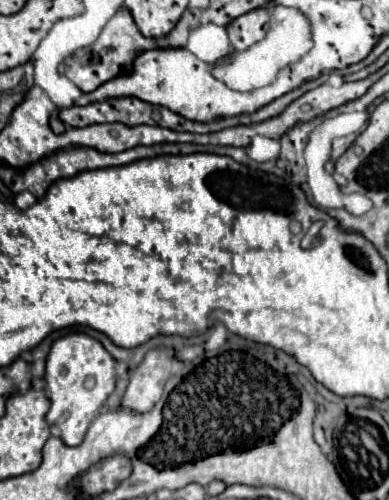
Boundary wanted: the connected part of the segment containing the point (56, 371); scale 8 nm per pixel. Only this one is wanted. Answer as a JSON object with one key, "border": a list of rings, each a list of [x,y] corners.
{"border":[[[70,333],[52,343],[50,355],[46,359],[46,383],[50,391],[50,411],[46,421],[60,429],[60,439],[76,447],[82,443],[86,429],[100,413],[106,399],[112,395],[116,387],[116,371],[114,371],[112,355],[86,333]]]}

